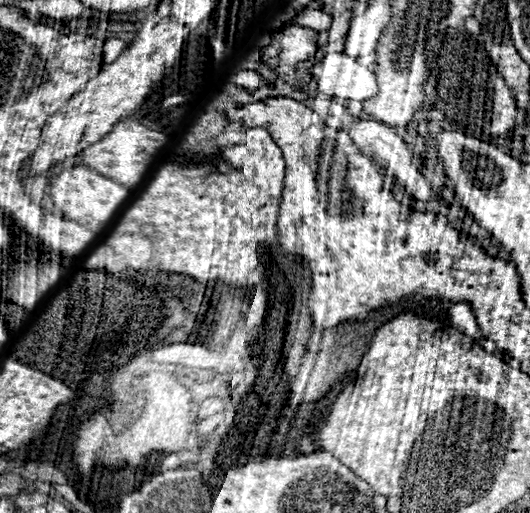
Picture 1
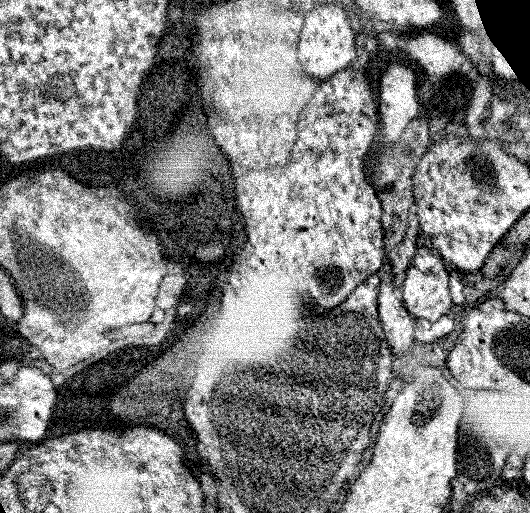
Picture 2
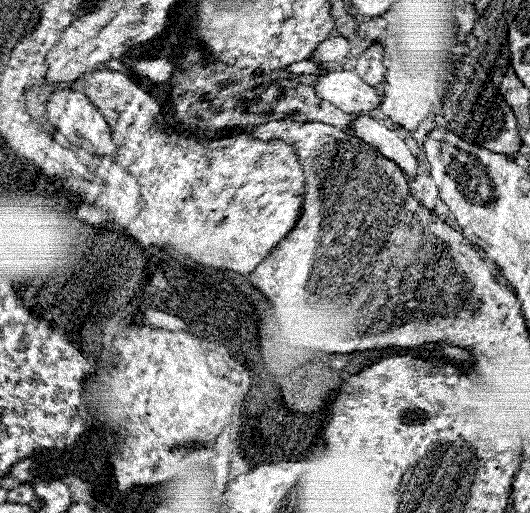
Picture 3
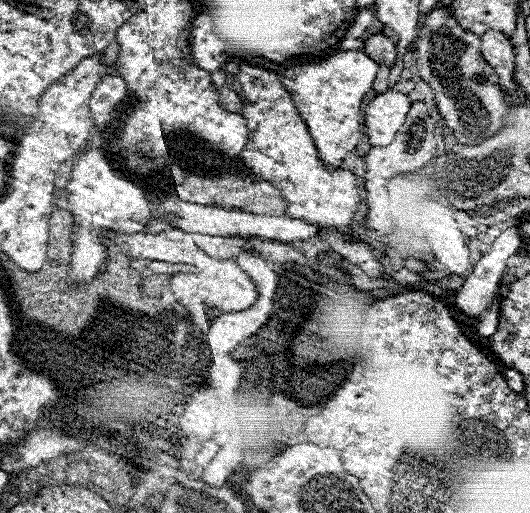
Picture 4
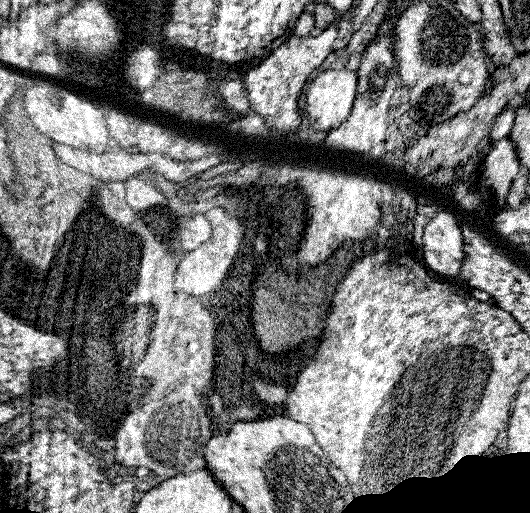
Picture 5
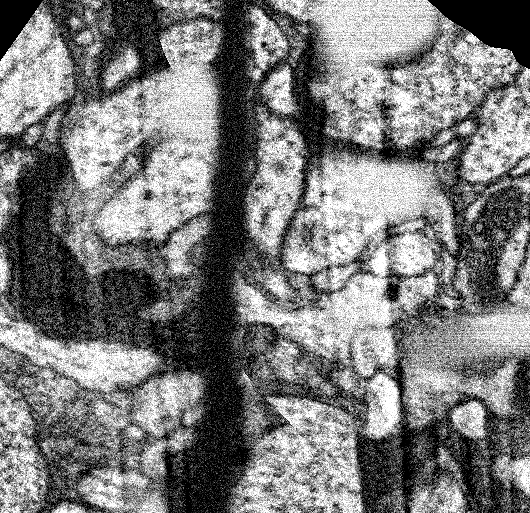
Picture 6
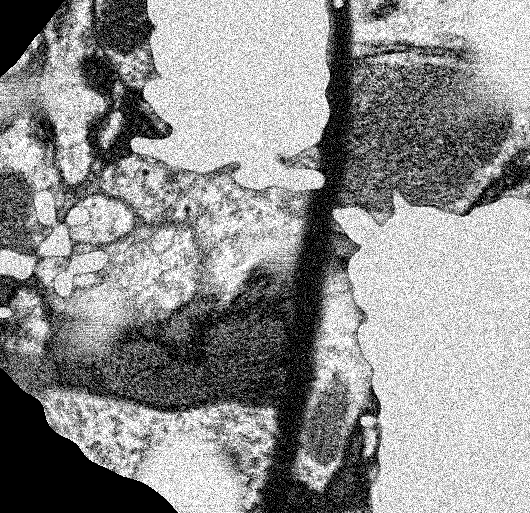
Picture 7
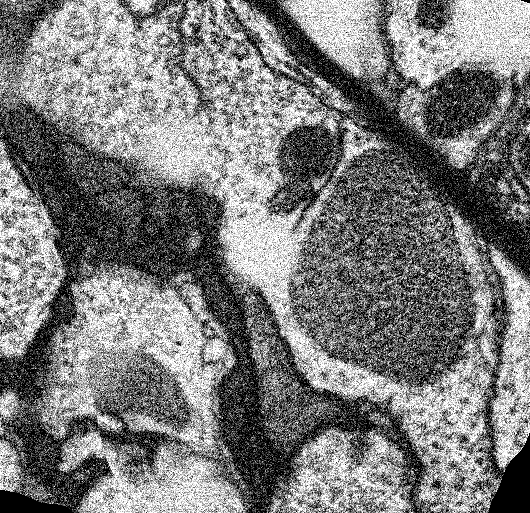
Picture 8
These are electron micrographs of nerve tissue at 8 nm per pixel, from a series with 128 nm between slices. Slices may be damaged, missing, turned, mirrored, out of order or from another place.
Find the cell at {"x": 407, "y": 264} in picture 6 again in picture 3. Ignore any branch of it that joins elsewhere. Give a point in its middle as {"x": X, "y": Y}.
{"x": 345, "y": 89}

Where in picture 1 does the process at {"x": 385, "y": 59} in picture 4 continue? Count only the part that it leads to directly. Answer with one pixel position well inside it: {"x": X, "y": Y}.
{"x": 332, "y": 4}

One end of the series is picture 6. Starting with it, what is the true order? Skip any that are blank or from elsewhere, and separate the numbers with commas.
6, 4, 5, 1, 3, 7, 2, 8

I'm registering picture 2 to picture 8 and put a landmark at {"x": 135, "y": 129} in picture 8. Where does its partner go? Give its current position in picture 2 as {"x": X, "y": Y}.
{"x": 240, "y": 135}

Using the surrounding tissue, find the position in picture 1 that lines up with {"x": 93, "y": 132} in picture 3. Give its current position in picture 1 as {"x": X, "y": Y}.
{"x": 102, "y": 194}

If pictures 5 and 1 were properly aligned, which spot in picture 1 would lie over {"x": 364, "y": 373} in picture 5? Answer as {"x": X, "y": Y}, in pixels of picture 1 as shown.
{"x": 397, "y": 396}

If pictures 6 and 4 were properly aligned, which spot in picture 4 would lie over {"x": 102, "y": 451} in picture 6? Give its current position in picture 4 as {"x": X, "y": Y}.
{"x": 179, "y": 498}

